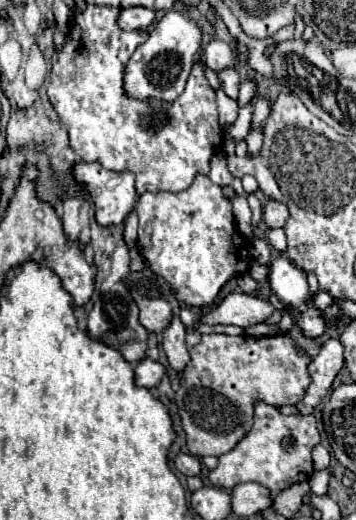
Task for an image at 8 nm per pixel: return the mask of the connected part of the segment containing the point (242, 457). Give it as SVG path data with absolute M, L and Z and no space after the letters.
M265 402L255 404L253 428L235 444L233 450L219 456L217 468L209 472L209 480L217 488L231 490L241 482L259 482L269 488L271 498L275 498L283 488L309 480L313 474L311 450L319 442L315 416L291 414L283 416L273 406Z

